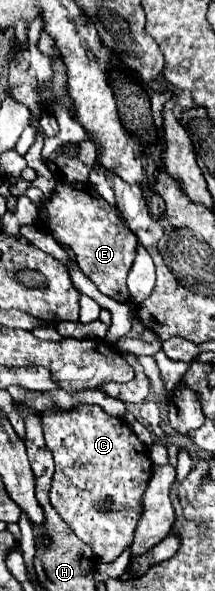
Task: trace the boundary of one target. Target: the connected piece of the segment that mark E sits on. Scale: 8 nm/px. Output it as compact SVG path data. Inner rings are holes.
M58 182L52 196L40 204L40 210L46 212L46 220L36 220L34 226L50 234L58 244L74 250L80 270L94 282L94 286L124 304L130 304L130 292L126 278L130 266L136 258L138 242L134 234L126 228L124 220L118 216L116 208L108 204L90 182Z

